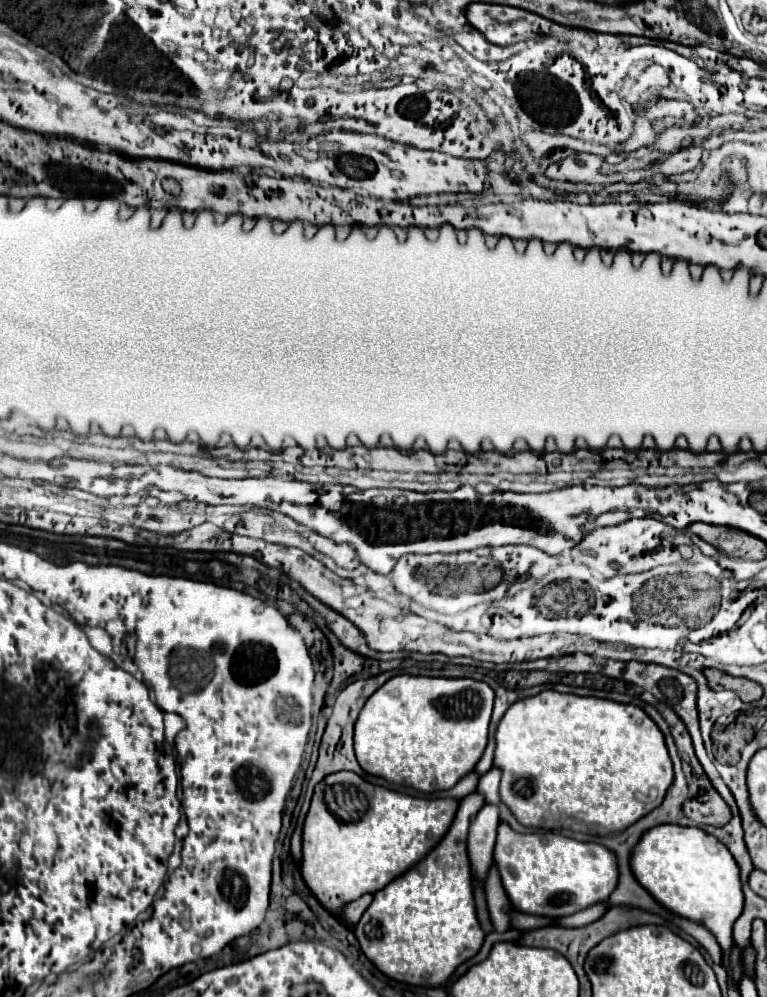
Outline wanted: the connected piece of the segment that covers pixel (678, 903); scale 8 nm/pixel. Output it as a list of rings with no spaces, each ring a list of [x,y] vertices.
[[[658,825],[640,837],[630,855],[630,867],[638,883],[672,915],[704,925],[722,947],[724,957],[732,951],[732,925],[742,913],[744,895],[740,869],[730,851],[698,827]]]

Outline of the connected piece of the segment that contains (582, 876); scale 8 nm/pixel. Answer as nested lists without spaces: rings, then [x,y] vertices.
[[[500,823],[494,863],[514,909],[558,919],[606,901],[618,883],[616,857],[598,843],[582,843],[556,833],[516,833]]]

